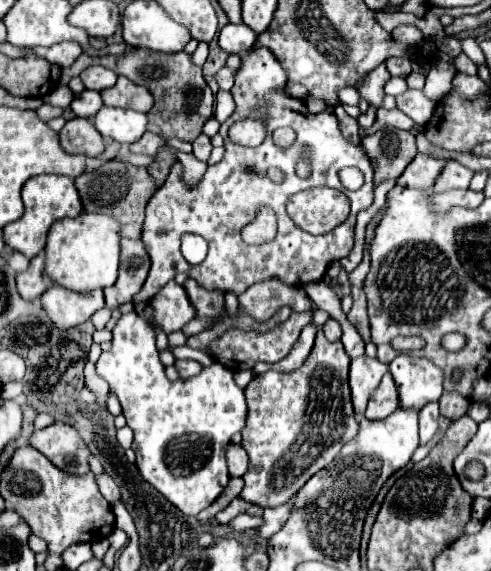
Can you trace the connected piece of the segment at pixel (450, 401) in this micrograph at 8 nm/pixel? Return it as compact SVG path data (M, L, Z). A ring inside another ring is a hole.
M444 392L440 398L440 414L448 420L460 418L470 406L470 400L460 396L458 392Z

